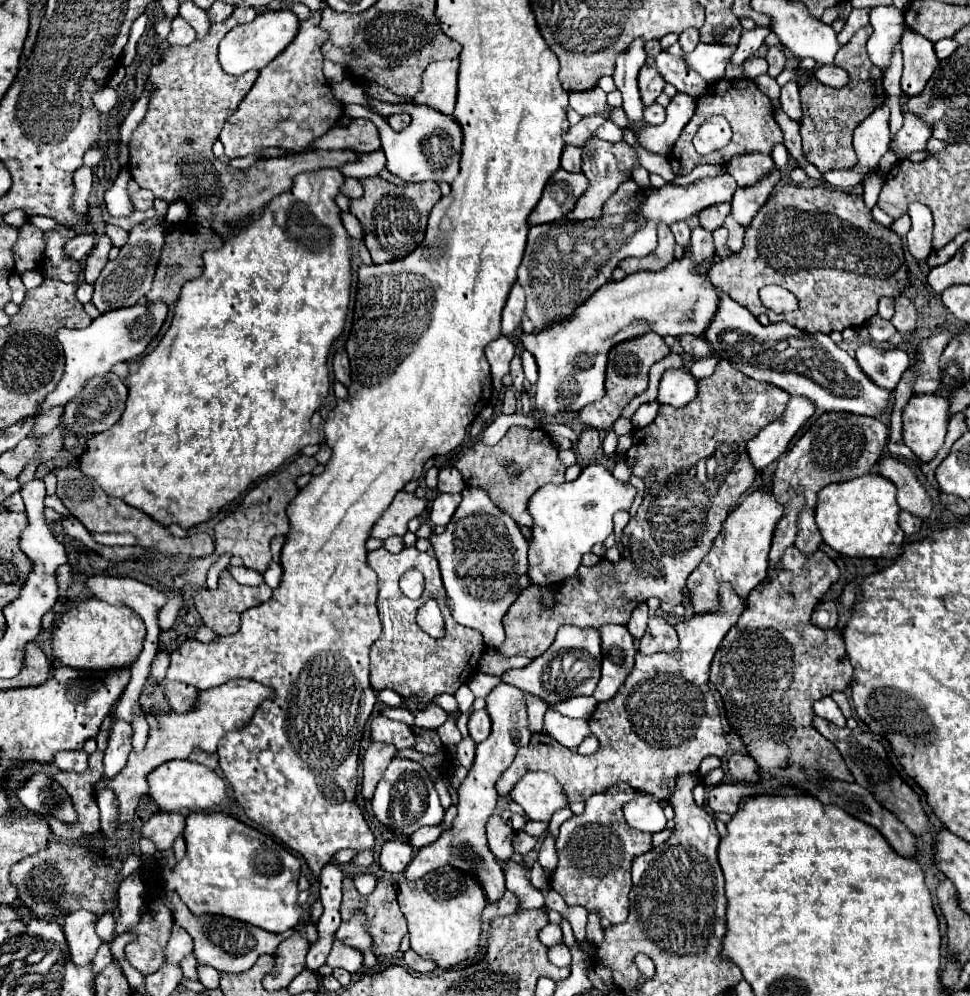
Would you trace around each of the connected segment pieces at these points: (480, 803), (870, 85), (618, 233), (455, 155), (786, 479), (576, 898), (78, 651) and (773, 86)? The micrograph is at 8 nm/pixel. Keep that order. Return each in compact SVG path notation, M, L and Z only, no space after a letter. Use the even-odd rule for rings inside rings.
M499 683L487 697L487 711L493 721L493 731L487 737L487 741L477 745L475 763L459 787L459 803L457 803L459 813L453 821L453 829L441 833L441 837L435 843L419 849L419 853L413 857L413 861L405 869L405 879L417 881L425 873L429 873L437 867L453 865L465 873L481 877L485 895L489 895L489 903L493 903L505 893L505 877L503 877L503 871L501 871L495 855L489 851L487 837L485 837L485 823L493 815L493 809L497 803L495 779L513 763L517 749L529 743L531 733L527 729L525 697L523 697L523 691L519 691L517 687Z
M871 25L859 29L849 43L841 47L837 53L837 65L847 69L851 81L843 89L831 89L819 83L815 77L807 79L801 87L801 103L803 103L803 119L801 119L801 137L803 151L821 173L831 169L853 169L857 165L857 153L853 149L853 131L859 127L863 119L867 119L879 105L885 103L883 89L883 71L869 61L865 51L865 43L871 35Z
M725 173L713 179L697 179L695 183L689 183L685 187L663 185L661 189L651 189L645 195L641 207L629 213L615 213L587 221L559 219L531 227L525 257L519 267L519 283L525 289L527 315L535 331L565 321L571 311L585 303L601 285L611 281L613 269L625 257L649 255L657 245L659 223L673 225L687 221L691 215L703 211L709 205L731 201L735 189L735 179Z
M413 103L413 121L403 131L393 131L385 117L379 113L369 111L363 105L347 105L345 113L351 117L363 117L371 119L377 129L381 131L381 145L387 155L387 169L395 175L399 175L405 181L411 183L423 183L423 181L435 181L435 183L453 183L453 179L459 175L459 161L461 161L461 147L463 147L463 129L455 121L455 117L445 115L441 111L433 111L425 105Z
M823 413L807 433L777 461L775 471L775 497L785 507L783 519L777 523L775 539L771 545L769 561L781 563L781 555L787 547L795 543L797 537L797 521L803 509L817 507L817 495L823 487L831 483L851 481L859 475L871 471L871 467L879 461L883 449L887 445L887 425L881 419L873 417L857 417L845 413Z
M617 783L617 787L609 789L601 795L591 795L585 801L585 811L581 815L573 815L561 825L561 833L557 837L557 855L559 865L551 875L551 887L565 899L567 905L581 905L587 911L597 909L601 917L609 919L609 923L623 923L629 913L629 889L631 889L631 863L635 857L647 853L651 845L651 835L637 831L625 823L623 803L637 797L637 791L625 783Z
M99 597L81 599L75 611L67 611L53 629L53 655L77 669L109 669L127 667L141 653L145 639L145 623L133 609L125 605L109 605Z
M761 75L761 77L757 77L757 79L755 79L755 83L761 87L761 91L763 91L763 93L767 93L767 95L771 97L771 101L775 101L775 103L777 103L777 107L775 107L775 109L779 109L779 111L781 111L781 105L779 105L779 85L777 85L777 81L775 81L775 79L771 79L769 75Z

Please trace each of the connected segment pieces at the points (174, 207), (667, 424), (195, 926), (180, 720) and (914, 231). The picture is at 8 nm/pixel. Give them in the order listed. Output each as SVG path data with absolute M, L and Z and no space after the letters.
M171 203L167 217L165 217L165 223L171 227L171 225L187 221L187 217L189 217L189 211L185 211L185 203Z
M719 359L715 373L711 377L697 379L697 387L699 387L699 395L689 407L673 409L673 407L661 405L651 425L633 431L633 447L625 455L633 475L643 479L645 473L651 467L655 467L657 477L651 491L645 495L637 515L631 517L631 521L623 531L621 543L625 545L625 553L621 563L611 565L605 559L593 567L581 565L579 579L567 579L557 587L553 595L557 601L553 607L543 607L543 591L537 585L521 591L517 601L509 607L507 615L503 617L507 639L503 641L501 647L497 647L497 651L503 657L513 657L513 655L525 655L529 659L539 657L551 647L557 635L557 629L561 625L595 627L595 629L609 623L627 625L635 605L647 601L651 595L661 599L661 609L665 613L673 613L675 605L683 603L685 599L683 589L687 587L687 577L701 563L705 553L713 547L713 541L719 535L723 521L733 511L733 505L737 505L743 493L749 491L755 483L757 471L753 471L749 457L745 455L745 443L753 439L765 425L781 419L789 403L787 391L781 391L771 383L749 379L725 359Z
M167 891L167 893L163 893L163 897L165 897L163 905L167 905L173 911L175 923L179 923L191 935L191 939L195 943L195 959L197 959L197 963L199 965L201 963L209 965L209 967L217 969L219 973L243 973L243 971L251 969L259 955L263 955L263 953L273 955L277 945L295 933L293 929L281 934L269 933L265 929L253 927L253 925L237 921L237 919L221 917L221 915L209 915L209 913L207 915L195 915L185 907L185 903L181 903L177 893Z
M231 679L231 681L227 681L215 689L201 691L201 699L197 701L197 707L193 711L187 711L185 715L177 715L175 711L171 711L167 715L159 715L157 717L159 729L149 731L149 741L147 741L145 749L139 753L131 751L127 765L111 781L107 781L107 787L111 787L115 791L119 805L121 805L119 821L121 823L129 821L135 815L137 799L139 799L139 795L147 793L147 775L153 769L157 769L165 761L187 759L195 749L201 749L205 753L215 753L219 739L229 731L243 729L251 721L257 707L263 701L273 699L273 695L275 693L271 687L265 687L257 681Z
M911 203L909 205L911 229L907 233L907 245L911 255L917 261L923 261L931 255L931 237L933 237L933 215L927 205Z

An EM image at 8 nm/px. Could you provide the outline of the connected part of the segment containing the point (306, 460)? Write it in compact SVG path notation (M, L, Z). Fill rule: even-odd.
M299 455L293 459L287 467L277 471L271 477L265 477L261 483L257 483L241 501L237 511L227 515L215 525L215 551L209 557L197 557L189 559L185 563L183 573L175 575L175 587L183 587L185 583L193 583L199 587L205 587L205 575L209 567L223 555L239 555L243 559L243 565L247 569L253 569L257 573L265 573L269 563L271 563L271 551L269 551L269 541L277 535L287 535L289 533L289 517L287 517L287 505L295 499L299 493L299 487L295 485L297 477L311 473L317 467L317 461L313 457Z

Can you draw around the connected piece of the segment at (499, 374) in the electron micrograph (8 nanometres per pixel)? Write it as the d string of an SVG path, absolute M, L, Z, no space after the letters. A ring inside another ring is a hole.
M499 337L495 341L491 341L487 347L485 347L485 355L487 355L487 361L491 365L491 375L493 375L493 387L495 391L499 393L503 389L503 383L501 379L509 373L509 363L515 355L515 345L507 339L507 337Z

